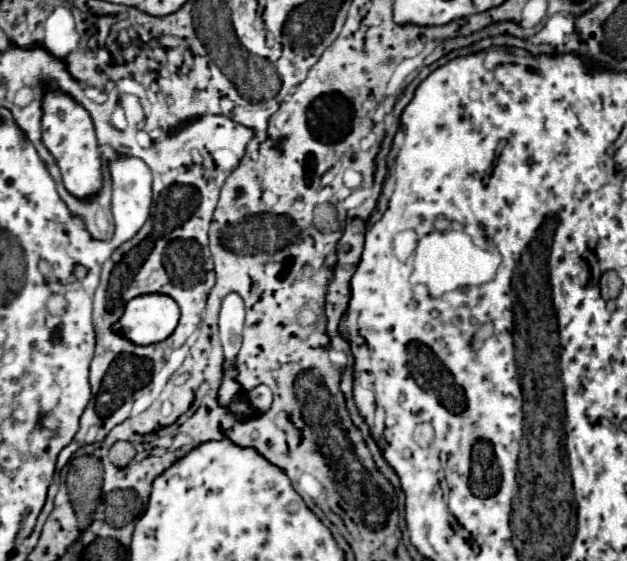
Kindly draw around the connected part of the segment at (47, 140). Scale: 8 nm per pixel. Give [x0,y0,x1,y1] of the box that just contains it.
[41,88,103,202]

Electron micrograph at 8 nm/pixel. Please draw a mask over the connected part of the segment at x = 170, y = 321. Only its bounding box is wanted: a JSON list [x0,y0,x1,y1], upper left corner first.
[113,294,179,346]

